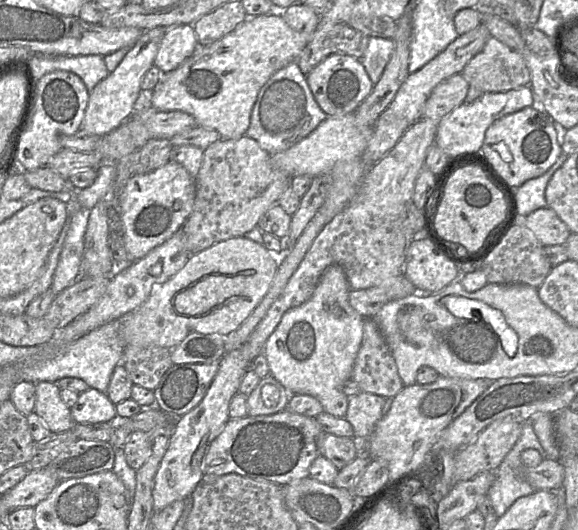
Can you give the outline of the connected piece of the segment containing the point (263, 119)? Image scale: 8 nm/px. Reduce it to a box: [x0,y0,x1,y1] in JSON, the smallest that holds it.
[245,61,327,155]

